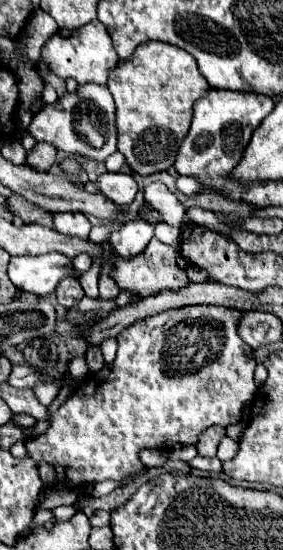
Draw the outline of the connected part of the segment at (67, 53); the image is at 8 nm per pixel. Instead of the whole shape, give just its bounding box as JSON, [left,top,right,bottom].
[41,20,119,86]

